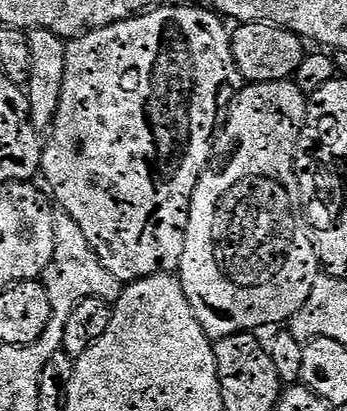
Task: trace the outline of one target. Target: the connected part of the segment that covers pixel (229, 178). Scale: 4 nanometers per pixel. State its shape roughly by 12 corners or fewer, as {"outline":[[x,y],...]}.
{"outline":[[306,93],[233,98],[180,284],[213,341],[283,325],[322,276]]}

